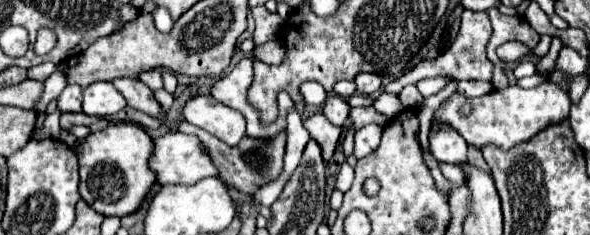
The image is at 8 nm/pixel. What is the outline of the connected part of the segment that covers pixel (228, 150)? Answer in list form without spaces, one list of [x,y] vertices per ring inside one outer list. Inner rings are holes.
[[[181,122],[179,124],[179,132],[199,136],[199,140],[207,148],[207,152],[211,152],[211,158],[215,160],[215,166],[219,168],[219,178],[227,186],[239,190],[241,194],[255,194],[265,184],[277,180],[279,174],[283,172],[283,156],[285,156],[285,142],[287,142],[287,132],[285,130],[279,132],[273,140],[267,140],[267,142],[259,140],[259,138],[245,136],[237,146],[227,146],[225,142],[217,140],[209,132],[205,132],[205,130],[189,124],[189,122]]]

